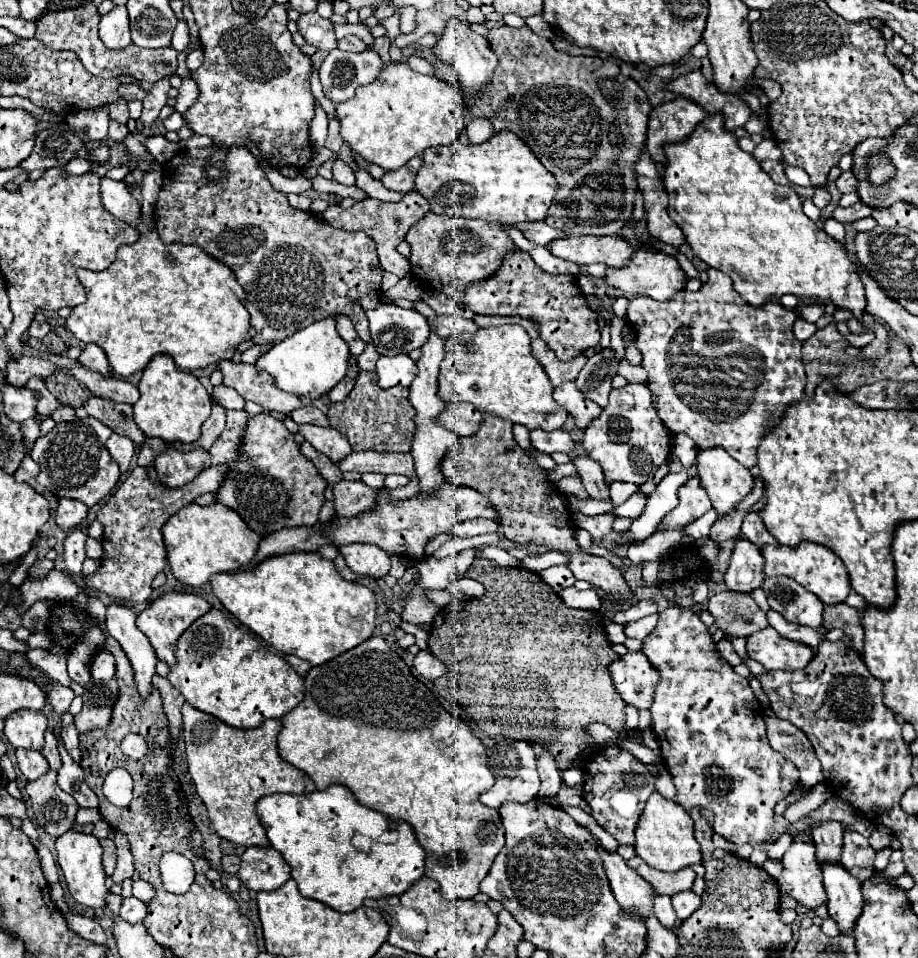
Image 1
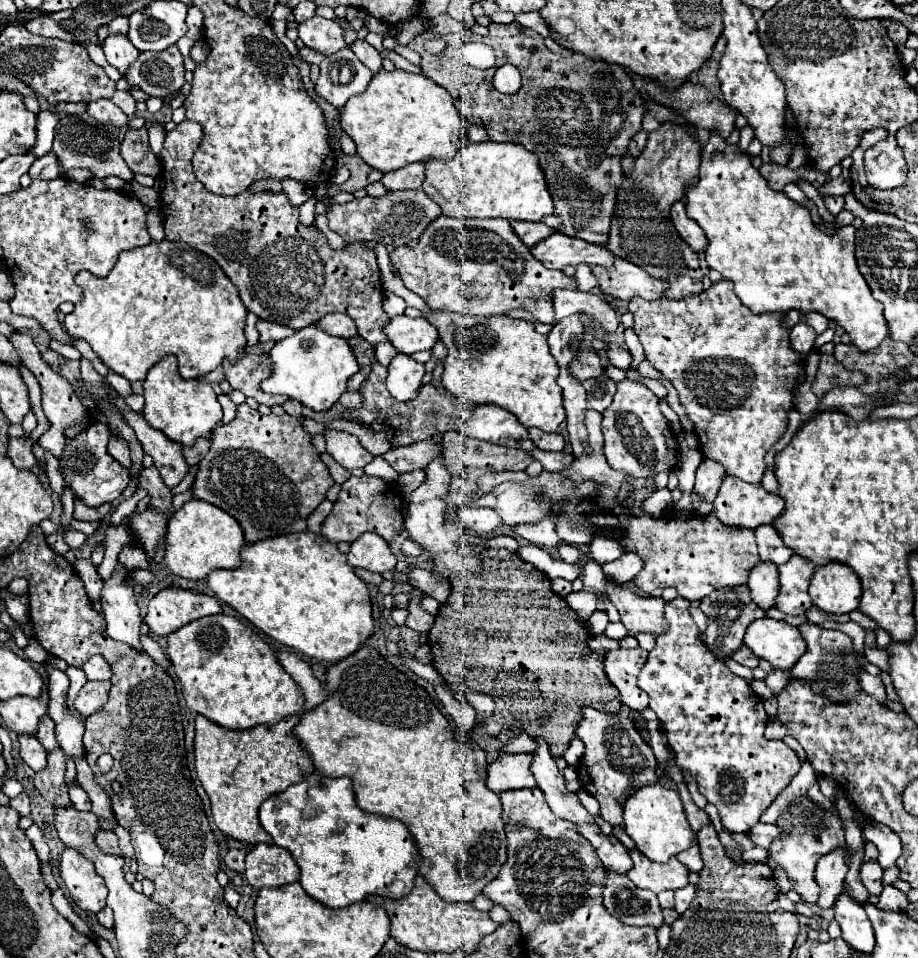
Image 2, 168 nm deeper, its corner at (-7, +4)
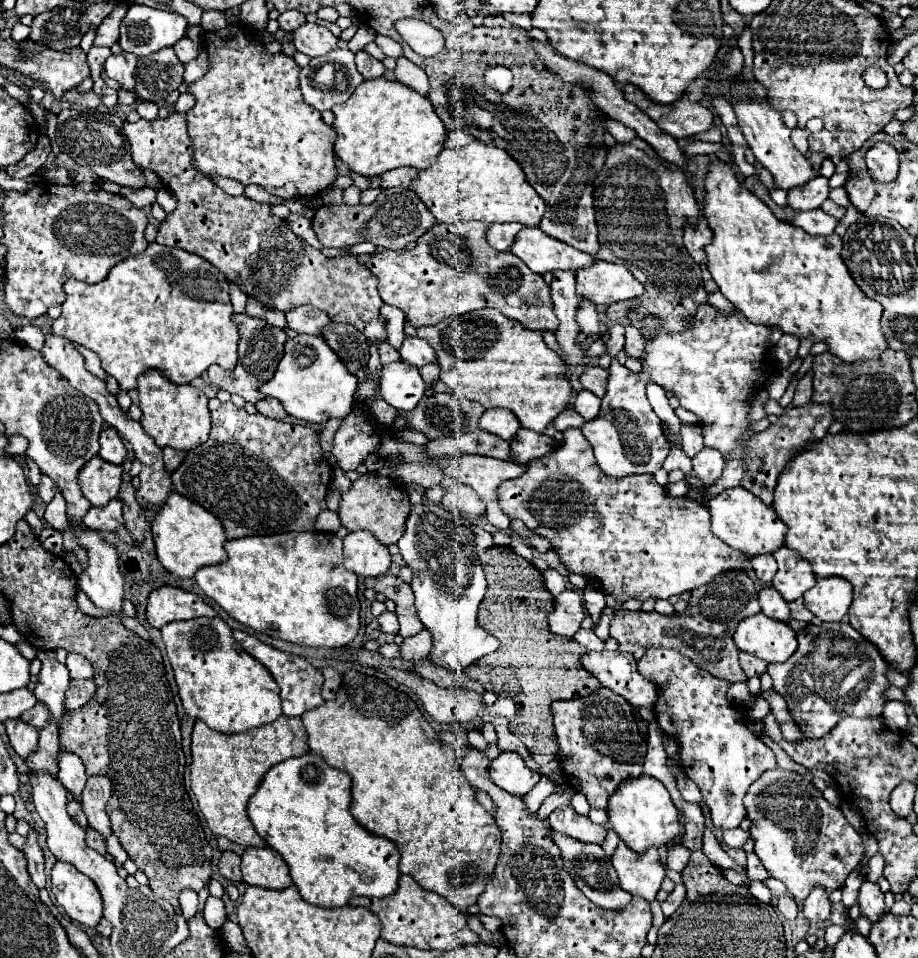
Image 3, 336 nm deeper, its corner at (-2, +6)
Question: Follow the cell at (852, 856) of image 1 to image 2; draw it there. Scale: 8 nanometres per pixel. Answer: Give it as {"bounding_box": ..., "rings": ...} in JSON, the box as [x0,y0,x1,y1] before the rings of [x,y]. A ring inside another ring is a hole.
{"bounding_box":[861,860,883,894],"rings":[[[865,860],[861,862],[861,882],[871,894],[881,894],[883,890],[883,868],[877,860]]]}

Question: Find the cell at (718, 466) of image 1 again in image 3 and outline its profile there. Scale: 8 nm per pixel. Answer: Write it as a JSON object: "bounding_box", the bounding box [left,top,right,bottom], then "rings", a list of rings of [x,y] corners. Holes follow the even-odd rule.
{"bounding_box":[710,486,786,558],"rings":[[[742,486],[724,490],[722,494],[714,496],[710,500],[710,516],[712,516],[712,532],[730,548],[740,550],[748,558],[758,554],[772,554],[784,544],[786,524],[776,516],[776,512],[770,506],[762,504],[762,500],[752,496]]]}

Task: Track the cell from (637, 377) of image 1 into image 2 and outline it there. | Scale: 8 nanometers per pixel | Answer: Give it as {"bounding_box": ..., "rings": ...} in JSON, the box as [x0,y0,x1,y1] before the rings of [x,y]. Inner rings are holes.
{"bounding_box":[607,344,633,370],"rings":[[[607,344],[607,356],[609,356],[611,364],[617,366],[617,368],[621,368],[621,370],[631,368],[633,358],[631,358],[629,350],[625,350],[625,348],[621,348],[621,346],[617,346],[617,344]]]}

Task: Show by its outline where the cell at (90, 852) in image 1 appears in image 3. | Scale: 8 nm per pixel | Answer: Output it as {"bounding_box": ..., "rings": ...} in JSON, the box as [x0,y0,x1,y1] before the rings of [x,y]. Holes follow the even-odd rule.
{"bounding_box":[52,862,104,928],"rings":[[[56,862],[52,868],[52,894],[64,912],[90,928],[104,918],[102,898],[96,884],[68,862]]]}

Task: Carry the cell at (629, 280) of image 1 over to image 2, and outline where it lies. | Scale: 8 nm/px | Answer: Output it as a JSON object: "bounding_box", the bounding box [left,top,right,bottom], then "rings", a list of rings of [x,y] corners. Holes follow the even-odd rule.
{"bounding_box":[593,258,669,300],"rings":[[[623,258],[615,260],[613,270],[595,266],[593,272],[599,280],[601,292],[619,300],[631,300],[635,296],[641,296],[645,300],[657,300],[669,288],[669,282],[651,278],[651,274],[647,274],[641,266],[625,262]]]}

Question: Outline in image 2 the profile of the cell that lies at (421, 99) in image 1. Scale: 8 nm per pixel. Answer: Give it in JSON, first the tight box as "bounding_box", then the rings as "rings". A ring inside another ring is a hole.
{"bounding_box":[341,68,467,172],"rings":[[[395,68],[393,72],[379,72],[369,82],[367,90],[351,98],[341,114],[341,128],[357,144],[357,154],[375,170],[391,172],[399,170],[411,162],[427,162],[429,158],[451,158],[467,140],[465,124],[455,110],[455,100],[439,84],[425,78],[425,74],[411,74]]]}

